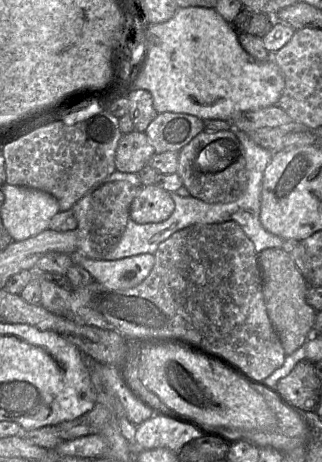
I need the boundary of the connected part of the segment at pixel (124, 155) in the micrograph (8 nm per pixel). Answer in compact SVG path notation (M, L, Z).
M133 131L123 134L115 153L116 170L138 173L155 154L145 132Z

